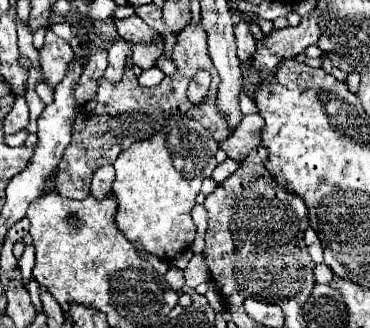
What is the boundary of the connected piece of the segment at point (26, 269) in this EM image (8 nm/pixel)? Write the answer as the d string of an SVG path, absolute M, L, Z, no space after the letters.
M27 245L25 251L23 251L23 255L21 255L21 259L19 259L19 265L17 265L19 271L21 271L21 279L23 279L25 289L27 289L27 283L31 279L33 265L35 265L35 247L33 245Z

